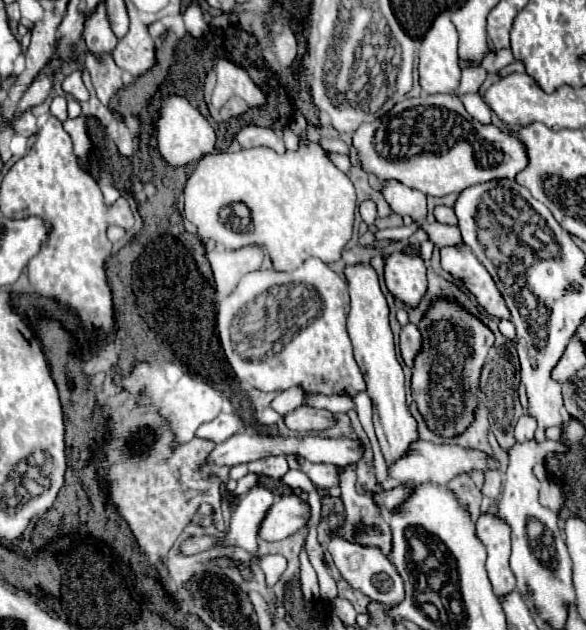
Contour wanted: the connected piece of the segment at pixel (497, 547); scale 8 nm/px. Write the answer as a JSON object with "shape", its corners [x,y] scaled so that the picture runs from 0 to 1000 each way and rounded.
{"shape":[[[819,816],[812,825],[812,851],[829,870],[829,908],[840,924],[843,943],[860,946],[881,933],[881,917],[870,905],[870,835],[850,816]]]}

